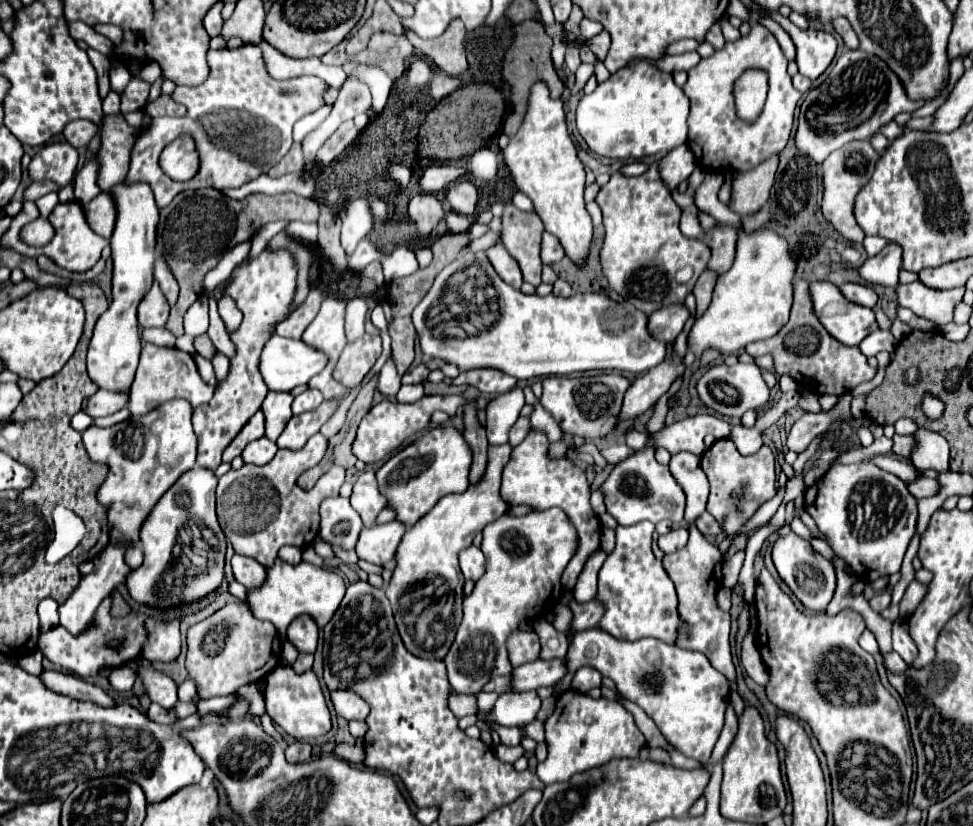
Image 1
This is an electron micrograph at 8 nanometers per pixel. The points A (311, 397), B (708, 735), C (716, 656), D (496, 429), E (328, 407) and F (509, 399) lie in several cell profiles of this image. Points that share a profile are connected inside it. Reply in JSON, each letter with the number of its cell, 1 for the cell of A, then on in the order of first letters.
{"A":1,"B":2,"C":3,"D":4,"E":5,"F":4}

